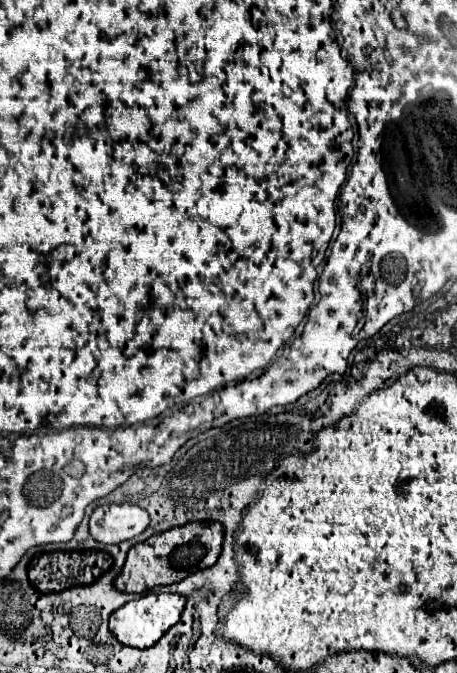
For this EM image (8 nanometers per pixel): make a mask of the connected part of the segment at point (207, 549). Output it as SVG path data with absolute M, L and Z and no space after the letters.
M192 522L186 526L170 528L130 548L126 556L126 564L122 572L118 574L118 578L114 580L114 588L120 592L144 594L152 590L154 586L168 586L168 584L180 582L182 578L212 566L218 560L220 550L222 550L222 526L220 524Z

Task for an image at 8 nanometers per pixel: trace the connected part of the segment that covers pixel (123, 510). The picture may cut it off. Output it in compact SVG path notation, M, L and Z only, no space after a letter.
M136 504L98 506L90 516L90 536L102 544L118 544L138 536L150 518Z

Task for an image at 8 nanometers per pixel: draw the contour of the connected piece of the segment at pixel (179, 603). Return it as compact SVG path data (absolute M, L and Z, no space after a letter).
M148 594L148 596L142 596L138 600L124 604L116 612L112 612L110 632L126 646L140 648L140 650L150 648L162 638L162 634L170 626L174 626L178 622L178 618L184 610L184 604L186 604L186 598L180 596L180 594Z

